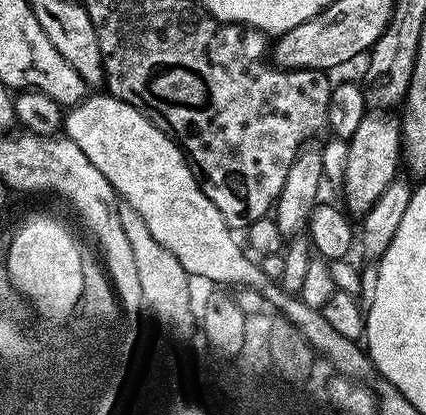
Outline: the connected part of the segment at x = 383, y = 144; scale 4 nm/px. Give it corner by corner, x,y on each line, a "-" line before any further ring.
385,108
370,109
363,116
363,124
359,124
359,128
355,128
355,132
347,140
347,145
349,151
343,175
346,202
344,205
354,215
357,213
357,216
361,216
371,208
371,204
375,204
375,200
379,200
383,188
387,188
387,184
391,184
394,178
398,177
399,167
403,162
400,117

